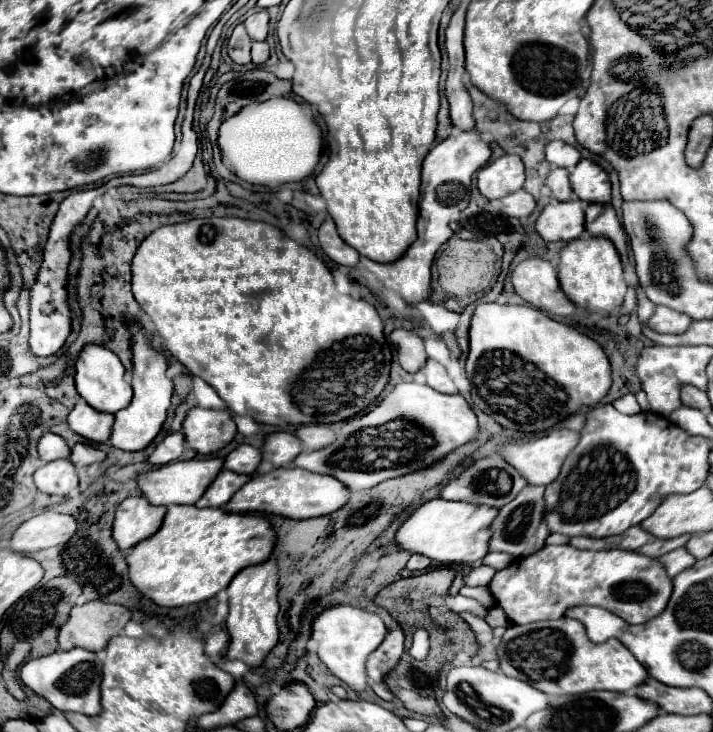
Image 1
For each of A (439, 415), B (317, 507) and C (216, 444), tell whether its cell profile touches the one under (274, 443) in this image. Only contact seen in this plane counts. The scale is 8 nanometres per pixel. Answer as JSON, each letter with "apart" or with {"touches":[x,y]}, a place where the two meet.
{"A":{"touches":[296,457]},"B":{"touches":[283,466]},"C":"apart"}

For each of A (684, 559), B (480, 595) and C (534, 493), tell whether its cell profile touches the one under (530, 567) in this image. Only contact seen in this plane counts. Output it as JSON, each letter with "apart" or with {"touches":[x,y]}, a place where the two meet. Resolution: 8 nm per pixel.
{"A":{"touches":[665,568]},"B":{"touches":[492,594]},"C":{"touches":[531,554]}}

